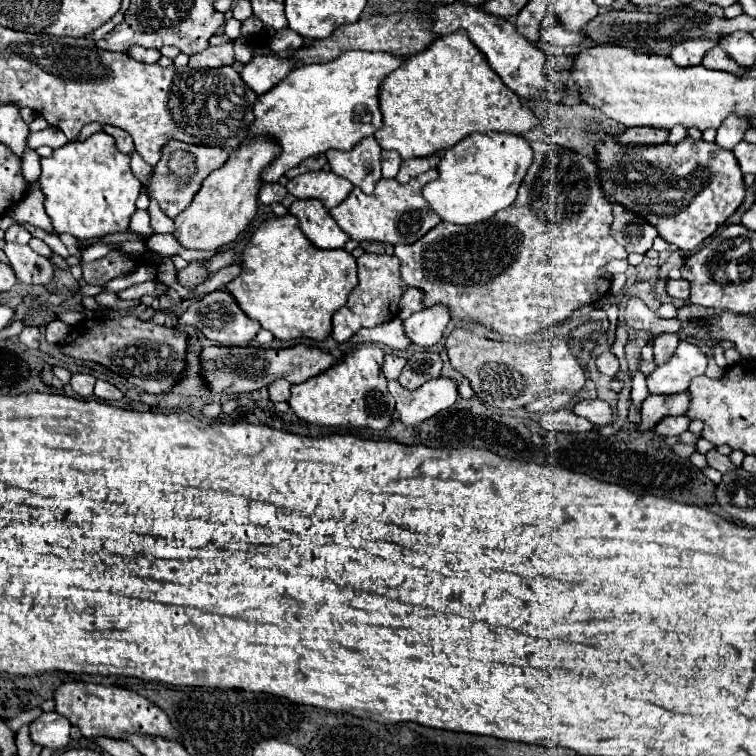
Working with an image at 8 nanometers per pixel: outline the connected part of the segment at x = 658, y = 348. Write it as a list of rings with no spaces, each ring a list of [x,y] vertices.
[[[660,334],[660,336],[656,336],[656,340],[654,340],[654,364],[656,366],[666,364],[674,356],[674,352],[678,348],[678,342],[680,342],[678,334]]]

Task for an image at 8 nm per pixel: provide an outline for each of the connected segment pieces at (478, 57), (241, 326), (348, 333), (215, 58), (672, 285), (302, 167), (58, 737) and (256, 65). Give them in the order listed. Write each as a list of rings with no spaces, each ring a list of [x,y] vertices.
[[[462,30],[440,36],[426,52],[408,58],[398,72],[392,72],[386,78],[386,84],[382,84],[382,116],[384,126],[374,136],[384,150],[396,150],[402,160],[444,152],[474,132],[504,132],[522,136],[540,126],[540,120],[534,116],[534,112],[520,104],[520,98],[506,88],[502,78],[490,68],[486,56],[474,48],[472,40]]]
[[[216,290],[216,292],[210,292],[210,294],[206,294],[206,296],[202,296],[198,302],[190,304],[190,308],[182,314],[180,320],[182,320],[184,324],[196,326],[206,338],[216,340],[216,342],[220,342],[220,344],[224,344],[224,346],[244,346],[244,344],[250,342],[250,340],[258,334],[258,330],[262,328],[262,326],[258,324],[258,320],[250,320],[250,318],[242,312],[242,308],[238,306],[236,298],[234,298],[230,292],[226,292],[226,290]]]
[[[362,254],[358,258],[358,288],[350,294],[348,302],[332,318],[332,338],[338,344],[348,342],[360,328],[374,328],[398,316],[398,304],[406,292],[406,282],[400,274],[400,260],[392,254]]]
[[[232,44],[210,46],[204,52],[192,54],[188,62],[190,68],[220,68],[220,66],[232,66],[232,64],[234,64]]]
[[[680,278],[680,280],[666,280],[666,290],[672,298],[676,300],[688,300],[690,298],[690,282]]]
[[[324,154],[310,156],[310,158],[306,158],[304,162],[300,162],[298,166],[290,168],[290,170],[286,172],[286,176],[288,176],[288,178],[294,178],[294,176],[304,174],[304,172],[310,172],[310,170],[322,170],[322,168],[324,168],[324,164],[326,164],[326,156],[324,156]]]
[[[42,712],[30,724],[30,738],[38,746],[62,750],[70,742],[70,722],[58,712]]]
[[[256,54],[244,64],[240,76],[258,96],[262,96],[280,84],[294,70],[294,64],[292,58],[282,58],[278,54]]]

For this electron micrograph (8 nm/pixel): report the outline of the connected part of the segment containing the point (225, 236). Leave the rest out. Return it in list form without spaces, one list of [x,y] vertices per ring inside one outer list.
[[[254,136],[254,140],[242,142],[238,148],[230,150],[230,158],[220,170],[214,170],[204,182],[192,204],[174,218],[174,236],[186,248],[194,250],[220,250],[222,246],[234,242],[238,234],[252,222],[258,208],[258,190],[264,184],[262,170],[276,160],[280,154],[280,144],[270,140],[270,136]]]

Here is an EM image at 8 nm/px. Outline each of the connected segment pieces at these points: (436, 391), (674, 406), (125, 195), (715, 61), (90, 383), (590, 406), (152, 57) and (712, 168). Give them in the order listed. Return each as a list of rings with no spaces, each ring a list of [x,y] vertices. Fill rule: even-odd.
[[[442,376],[438,380],[428,380],[418,390],[406,390],[398,382],[390,380],[388,390],[396,400],[396,410],[406,426],[422,424],[440,410],[450,408],[458,398],[456,382]]]
[[[688,390],[678,392],[674,396],[654,396],[650,394],[642,402],[642,424],[640,430],[650,430],[662,416],[678,416],[686,414],[686,408],[690,406],[690,394]]]
[[[98,132],[84,142],[68,142],[62,148],[56,148],[50,158],[42,158],[40,186],[46,194],[46,212],[52,218],[56,234],[72,234],[78,240],[98,240],[108,234],[126,232],[130,218],[136,212],[136,198],[142,192],[140,180],[132,174],[130,156],[122,154],[116,148],[116,142],[106,132]]]
[[[720,46],[706,52],[706,56],[702,60],[702,66],[712,68],[712,70],[728,70],[728,72],[734,72],[734,74],[744,74],[744,68],[738,66]]]
[[[74,372],[70,378],[70,386],[74,388],[74,392],[78,392],[80,396],[92,396],[94,392],[94,382],[96,378],[92,374],[84,374],[84,372]]]
[[[580,400],[574,406],[574,414],[588,418],[596,426],[606,426],[606,424],[612,424],[614,422],[612,408],[604,400]]]
[[[130,46],[126,50],[126,54],[134,60],[138,60],[138,62],[144,62],[144,64],[154,64],[160,58],[158,50],[148,50],[148,48],[142,48],[142,46]]]
[[[608,136],[598,148],[600,156],[600,184],[610,200],[624,204],[628,210],[646,218],[658,230],[660,238],[678,246],[680,250],[694,250],[720,224],[724,224],[744,200],[744,182],[738,160],[730,150],[714,148],[712,142],[684,138],[680,144],[660,144],[660,148],[622,148],[616,138]],[[620,166],[618,174],[608,174],[610,168]]]

